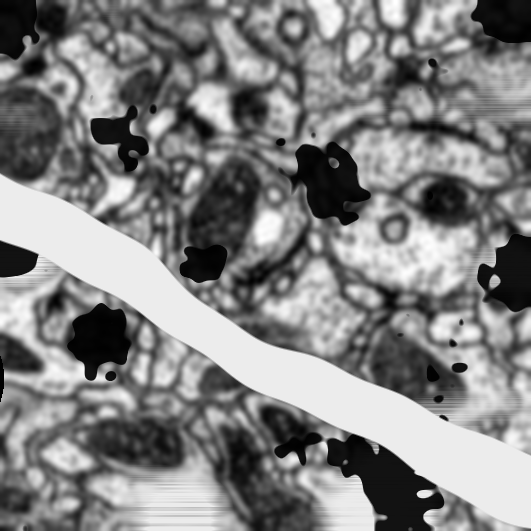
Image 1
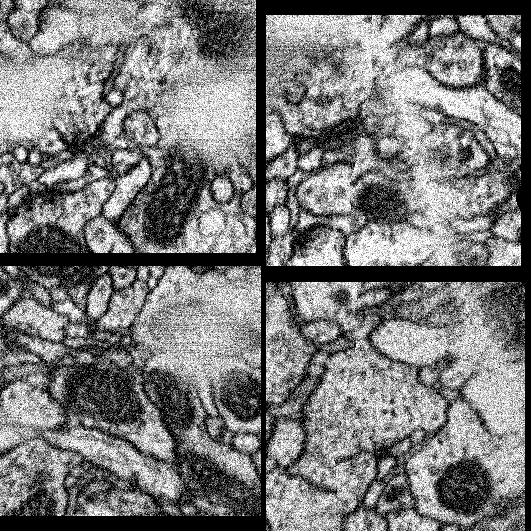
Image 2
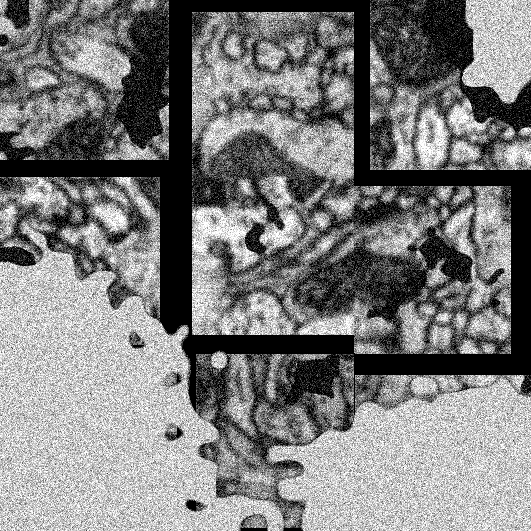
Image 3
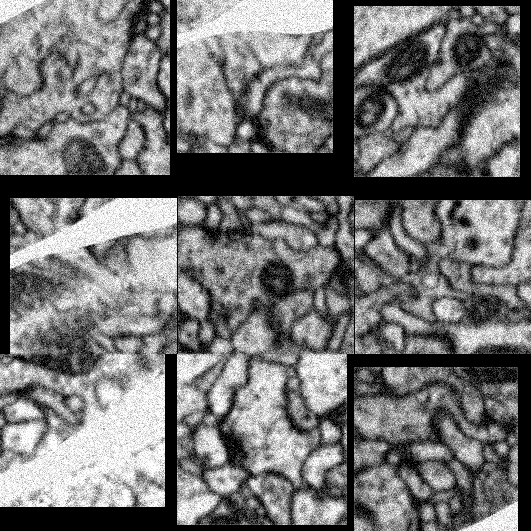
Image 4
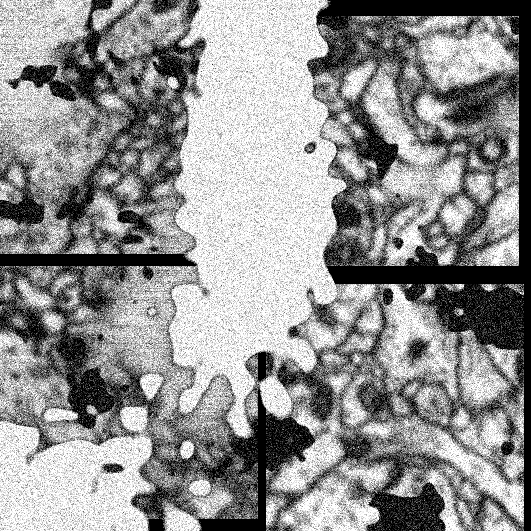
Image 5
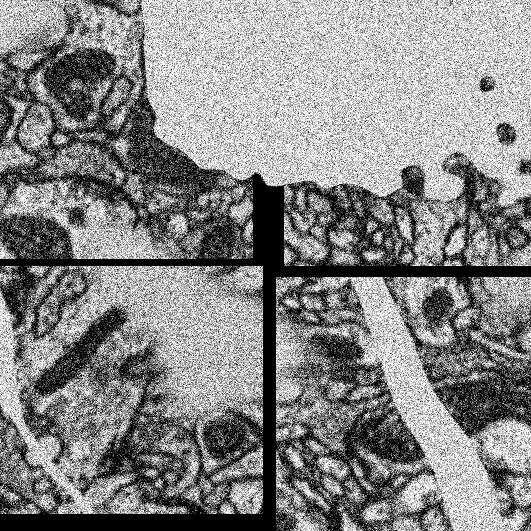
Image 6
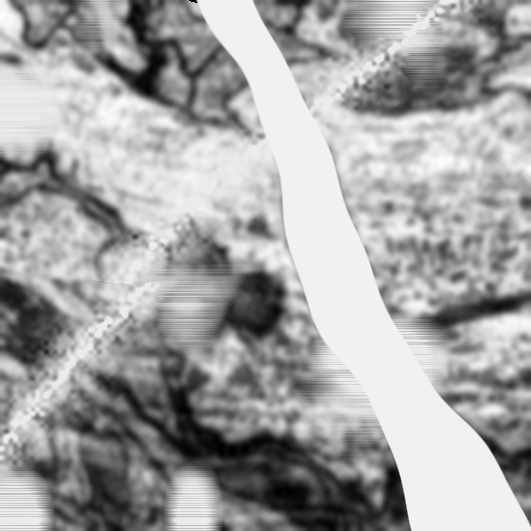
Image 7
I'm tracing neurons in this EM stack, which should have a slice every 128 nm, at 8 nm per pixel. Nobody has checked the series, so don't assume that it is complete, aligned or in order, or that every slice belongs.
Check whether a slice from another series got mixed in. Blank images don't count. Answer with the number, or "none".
7

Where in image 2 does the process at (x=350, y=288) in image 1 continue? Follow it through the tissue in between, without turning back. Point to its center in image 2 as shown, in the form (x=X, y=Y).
(x=321, y=332)

